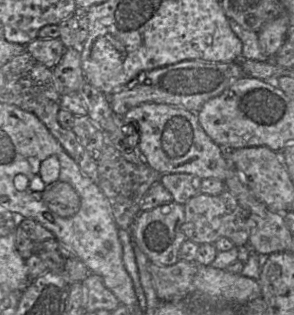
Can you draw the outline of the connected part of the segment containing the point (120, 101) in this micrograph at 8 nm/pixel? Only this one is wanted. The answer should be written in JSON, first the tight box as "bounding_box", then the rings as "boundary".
{"bounding_box":[108,60,245,117],"boundary":[[[184,60],[141,73],[133,83],[112,93],[108,101],[112,112],[120,117],[143,103],[163,103],[197,113],[206,101],[220,95],[234,82],[245,76],[239,61],[225,63]]]}

